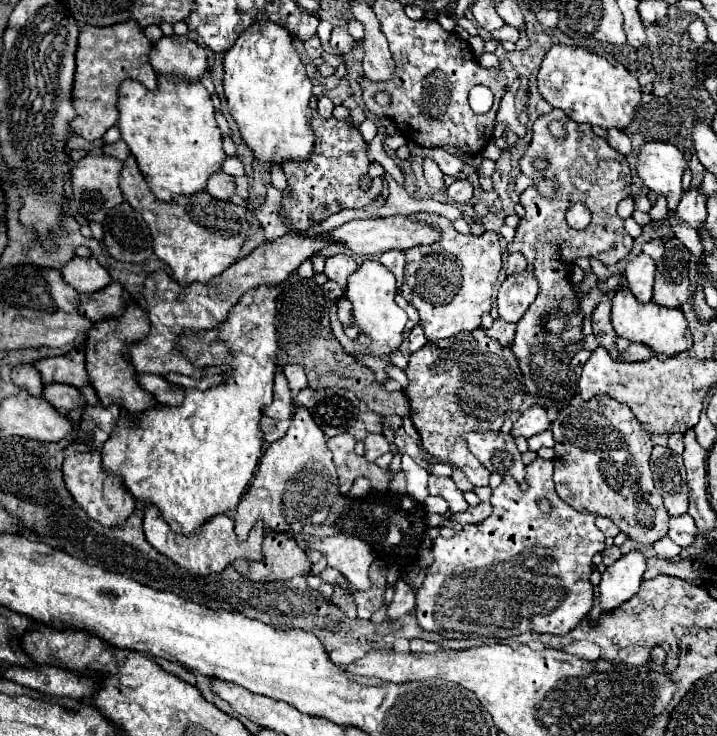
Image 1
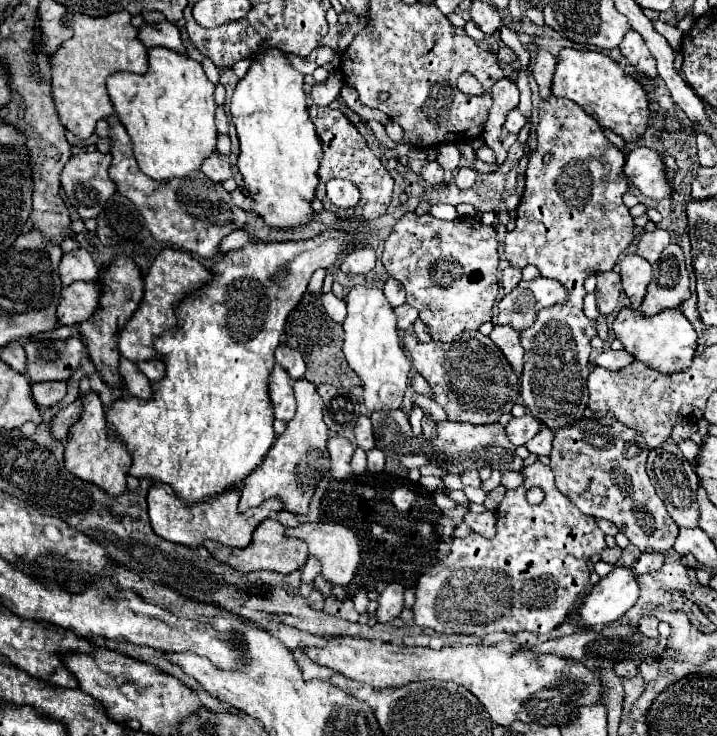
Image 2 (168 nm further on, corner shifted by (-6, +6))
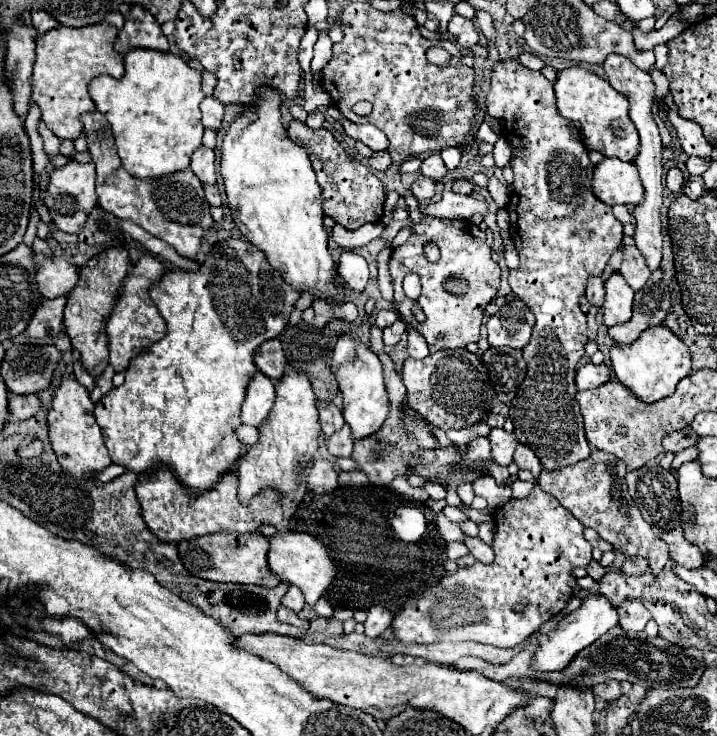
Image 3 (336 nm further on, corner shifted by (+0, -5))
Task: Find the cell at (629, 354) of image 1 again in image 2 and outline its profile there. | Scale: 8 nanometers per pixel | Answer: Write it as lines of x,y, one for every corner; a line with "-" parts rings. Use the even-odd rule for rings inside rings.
622,348
622,350
604,350
602,354
598,354
594,358
592,364
608,368
608,370
620,370
620,368
626,368
628,364
632,364
632,362
634,362
634,358
630,356
630,352
626,352

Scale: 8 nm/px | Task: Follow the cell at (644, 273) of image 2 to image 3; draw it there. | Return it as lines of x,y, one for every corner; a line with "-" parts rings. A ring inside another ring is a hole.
614,273
604,283
606,295
602,305
602,321
606,327
614,327
620,323
626,323
632,317
632,299
634,291
628,287
628,283
622,279
620,273

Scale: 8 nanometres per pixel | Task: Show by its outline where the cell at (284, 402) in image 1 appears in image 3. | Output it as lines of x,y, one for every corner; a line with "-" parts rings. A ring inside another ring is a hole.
256,373
248,387
246,387
246,399
242,403
240,421
246,425
262,425
268,417
268,411
274,405
274,383
264,373

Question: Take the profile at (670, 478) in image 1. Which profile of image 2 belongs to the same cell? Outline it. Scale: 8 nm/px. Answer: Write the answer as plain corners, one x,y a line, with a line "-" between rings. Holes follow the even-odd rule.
670,444
670,446
658,446
658,448
650,450
648,462
650,462
650,478
652,478
652,484
656,486
658,496
664,500
666,510
676,520
676,524
678,526
688,526
688,528
698,526
698,504
696,504
698,476
694,472
692,464
678,450
678,446
676,444

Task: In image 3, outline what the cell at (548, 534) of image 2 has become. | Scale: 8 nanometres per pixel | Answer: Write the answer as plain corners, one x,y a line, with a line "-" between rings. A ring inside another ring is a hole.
538,485
532,489
532,493
530,493
528,497
524,497
524,499
510,499
506,505
502,505
502,507
496,511
494,519
496,519
496,537
494,537
494,553
496,553
496,559
494,559
494,563
492,563
492,565
484,565
484,563
478,563
478,561
476,561
472,567
458,569
454,575
444,577
436,587
432,587
432,589
426,591
424,595
414,597
414,599
408,599
406,605
404,605
404,609
402,609
402,611
394,617
394,621
392,621
392,631
394,631
394,635
396,635
398,641
402,641
402,643
476,641
476,643
494,645
494,647
516,647
518,643
522,643
524,639
528,639
530,635
534,635
534,633
540,629
540,625
542,625
544,621
552,619
554,615
558,615
558,613
568,605
568,601
570,601
570,597
572,597
572,589
574,589
574,585
576,585
576,577
572,577
572,569
576,569
576,567
588,567
588,563
592,561
592,545
584,539
584,535
582,535
584,527
578,523
578,519
576,519
570,511
566,511
564,507
560,507
560,503
558,503
552,495
544,493

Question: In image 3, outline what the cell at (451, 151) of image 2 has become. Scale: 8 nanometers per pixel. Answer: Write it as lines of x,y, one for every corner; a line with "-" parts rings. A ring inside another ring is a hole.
434,153
434,155
426,157
426,159
422,161
420,173
422,173
424,177
430,177
430,179
434,179
434,181
440,181
440,179
446,175
446,167
444,167
440,155

